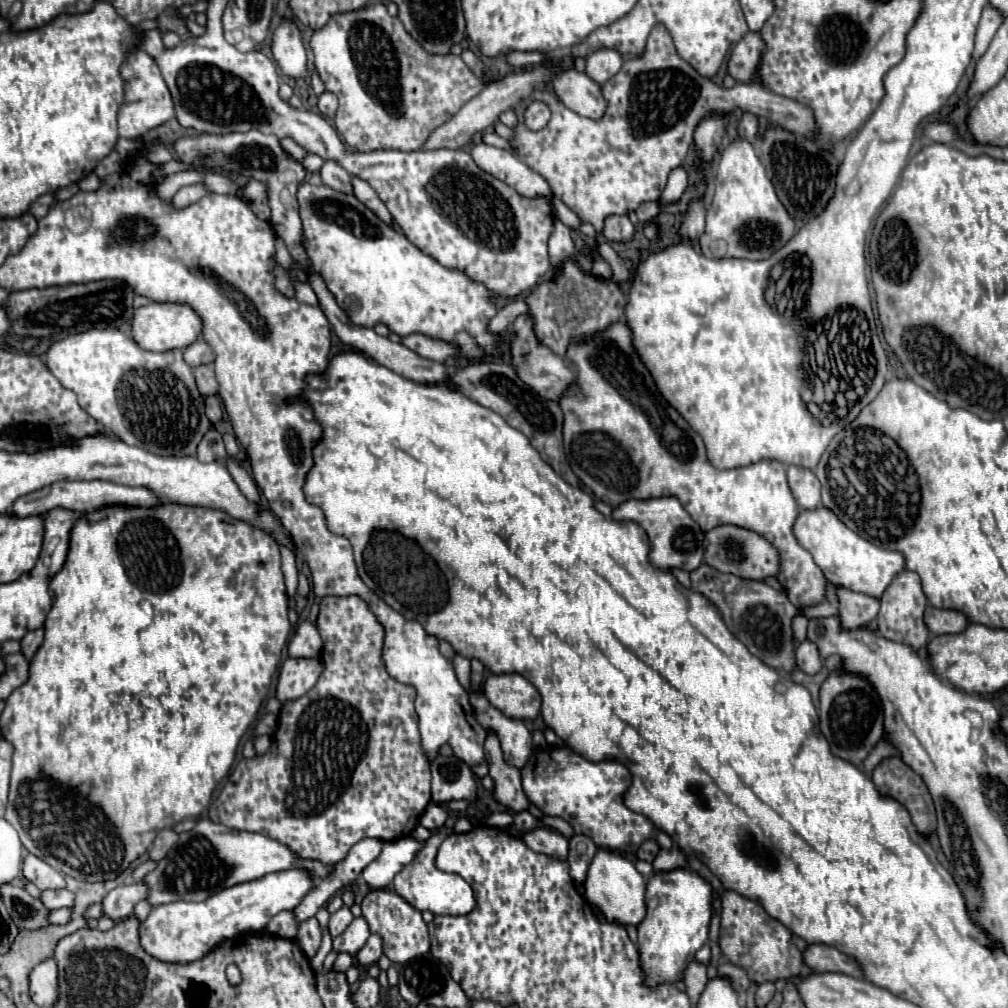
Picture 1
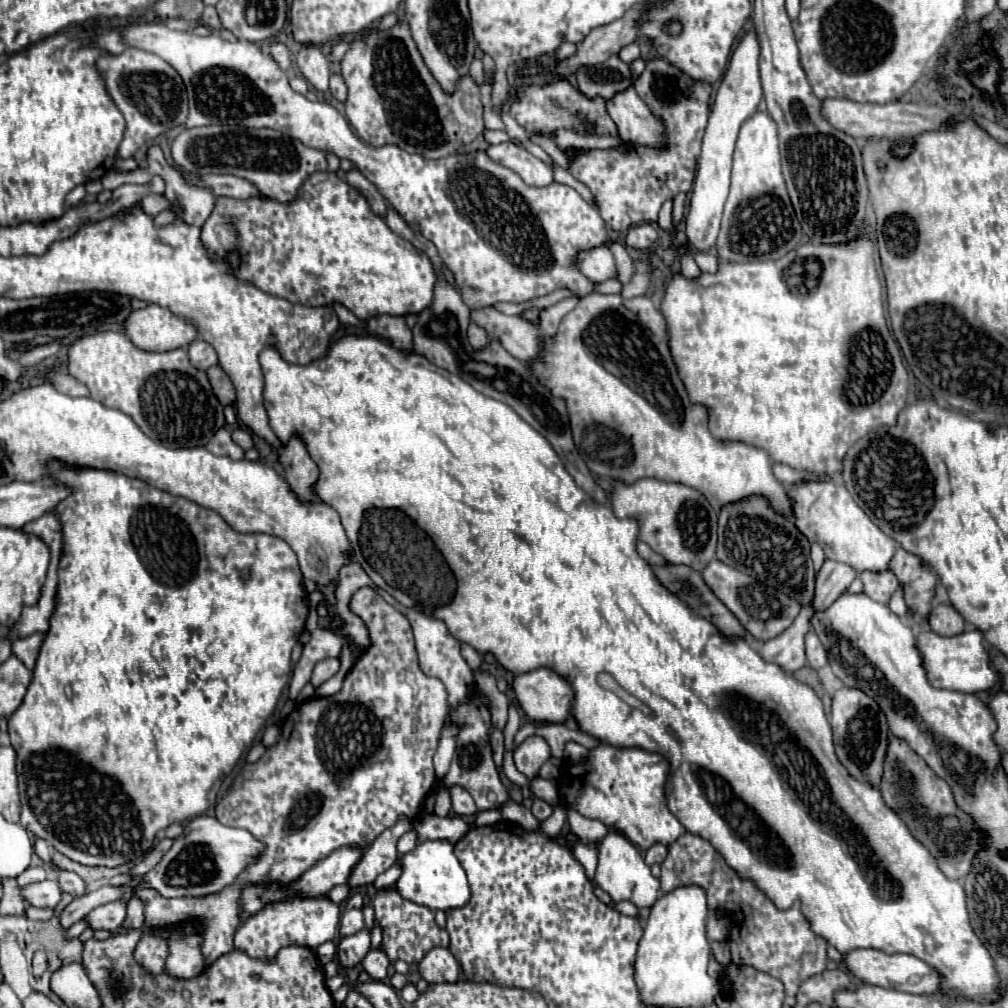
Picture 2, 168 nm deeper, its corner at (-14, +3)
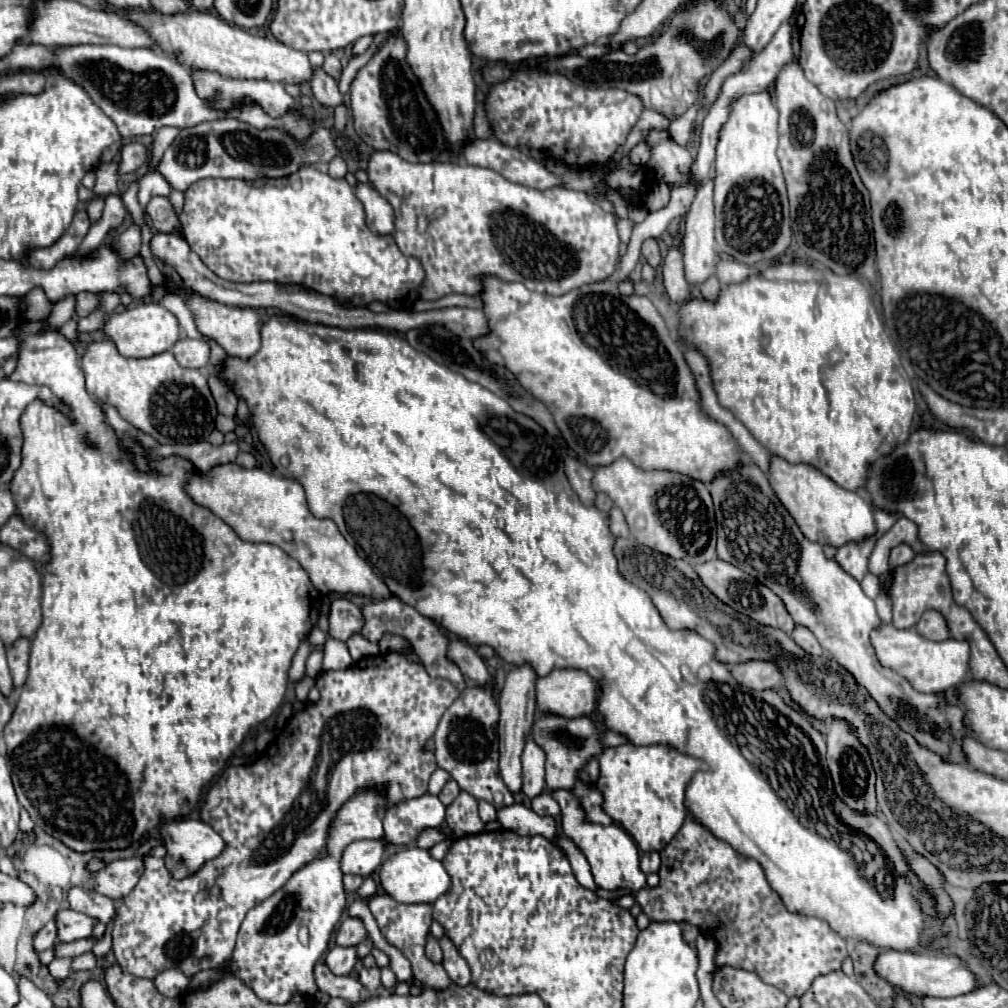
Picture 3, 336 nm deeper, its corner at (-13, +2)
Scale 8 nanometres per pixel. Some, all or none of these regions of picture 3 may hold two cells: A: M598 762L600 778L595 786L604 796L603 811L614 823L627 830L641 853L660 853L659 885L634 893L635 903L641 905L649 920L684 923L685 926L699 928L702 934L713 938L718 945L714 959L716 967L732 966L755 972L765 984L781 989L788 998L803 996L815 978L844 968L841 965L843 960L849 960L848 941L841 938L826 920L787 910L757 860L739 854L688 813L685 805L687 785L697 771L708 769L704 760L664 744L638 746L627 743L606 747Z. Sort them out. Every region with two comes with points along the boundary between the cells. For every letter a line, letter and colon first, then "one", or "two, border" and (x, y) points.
A: two, border (687, 812), (680, 827), (660, 850), (660, 853)

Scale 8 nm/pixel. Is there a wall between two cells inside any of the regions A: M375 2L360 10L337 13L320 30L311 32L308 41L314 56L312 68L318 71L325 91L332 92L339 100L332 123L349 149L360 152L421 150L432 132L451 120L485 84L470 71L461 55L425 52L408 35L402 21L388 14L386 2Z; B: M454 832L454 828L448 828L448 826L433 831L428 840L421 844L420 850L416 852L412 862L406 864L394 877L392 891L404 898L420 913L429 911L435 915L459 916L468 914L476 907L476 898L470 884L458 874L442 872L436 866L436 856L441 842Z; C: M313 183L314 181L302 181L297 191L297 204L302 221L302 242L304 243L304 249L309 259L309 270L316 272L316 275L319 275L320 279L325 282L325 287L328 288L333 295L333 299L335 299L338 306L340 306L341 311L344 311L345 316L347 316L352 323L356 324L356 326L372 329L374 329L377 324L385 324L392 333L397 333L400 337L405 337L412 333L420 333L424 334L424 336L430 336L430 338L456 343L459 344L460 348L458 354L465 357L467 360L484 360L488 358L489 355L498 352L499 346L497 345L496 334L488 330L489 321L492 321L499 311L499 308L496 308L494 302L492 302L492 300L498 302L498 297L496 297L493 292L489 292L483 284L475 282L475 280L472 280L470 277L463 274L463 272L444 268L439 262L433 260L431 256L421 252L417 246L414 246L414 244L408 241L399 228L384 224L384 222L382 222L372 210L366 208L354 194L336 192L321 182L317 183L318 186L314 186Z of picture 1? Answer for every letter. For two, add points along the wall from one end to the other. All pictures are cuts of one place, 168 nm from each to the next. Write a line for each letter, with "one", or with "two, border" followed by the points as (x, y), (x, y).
A: one
B: one
C: one

